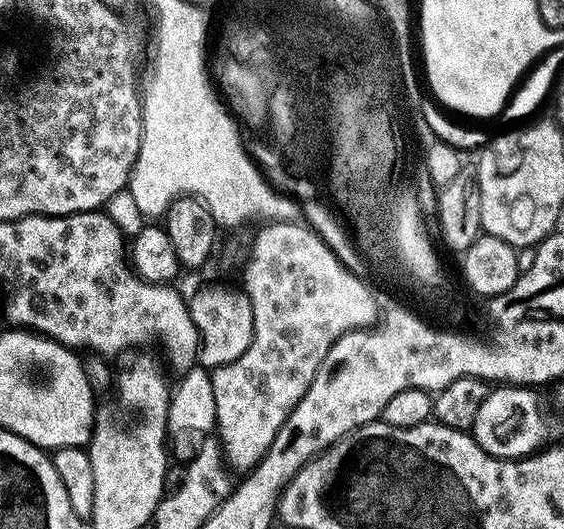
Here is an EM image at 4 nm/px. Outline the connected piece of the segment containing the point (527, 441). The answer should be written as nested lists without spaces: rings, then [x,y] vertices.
[[[499,385],[488,390],[470,430],[485,453],[498,459],[523,459],[535,454],[548,442],[547,419],[538,397],[531,391],[534,390],[527,385]]]

